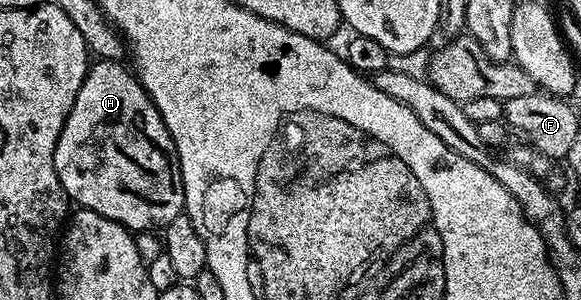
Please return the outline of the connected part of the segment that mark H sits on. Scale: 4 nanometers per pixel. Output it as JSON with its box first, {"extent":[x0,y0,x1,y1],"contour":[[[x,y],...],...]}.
{"extent":[54,61,186,233],"contour":[[[98,61],[95,62],[95,64],[95,67],[93,64],[93,66],[87,70],[86,79],[80,85],[80,93],[76,93],[76,101],[72,105],[72,109],[64,121],[64,129],[56,141],[56,149],[54,150],[54,168],[58,174],[60,185],[66,190],[67,200],[74,202],[75,199],[75,201],[78,202],[77,206],[79,208],[100,213],[104,217],[108,217],[112,221],[124,225],[132,233],[165,229],[175,217],[183,214],[186,205],[176,145],[172,141],[172,137],[168,133],[168,129],[164,125],[160,113],[156,109],[156,105],[151,101],[150,95],[143,89],[142,84],[138,82],[137,78],[135,78],[129,70],[126,72],[125,69],[121,67],[123,65],[121,62]]]}

